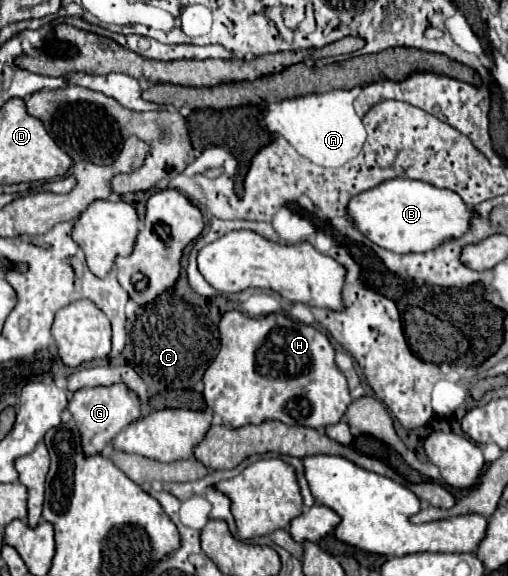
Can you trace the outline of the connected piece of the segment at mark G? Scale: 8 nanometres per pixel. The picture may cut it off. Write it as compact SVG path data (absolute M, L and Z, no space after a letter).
M116 383L112 387L92 387L92 389L74 391L72 399L68 403L68 411L72 413L72 419L80 431L84 457L98 455L104 449L104 445L116 437L116 433L120 429L124 429L126 425L130 425L132 421L138 421L142 417L140 401L122 383Z

